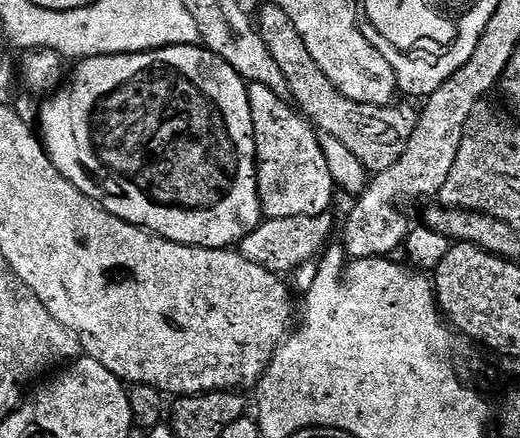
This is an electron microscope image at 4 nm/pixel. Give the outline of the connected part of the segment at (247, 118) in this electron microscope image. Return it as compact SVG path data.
M192 45L190 47L160 47L158 51L139 51L135 55L98 55L92 59L85 59L74 64L75 72L70 72L69 78L62 84L61 89L56 90L50 97L42 100L43 108L39 111L39 127L41 132L41 142L47 149L53 165L65 176L72 185L83 195L88 195L94 203L99 204L111 215L116 215L121 221L132 223L135 227L142 227L163 239L168 239L174 243L183 243L187 247L213 247L216 249L231 249L239 244L264 218L259 200L259 190L257 189L257 173L255 172L255 130L253 129L253 113L249 105L247 96L248 84L230 67L221 57L217 57L212 51L207 50L202 45Z

